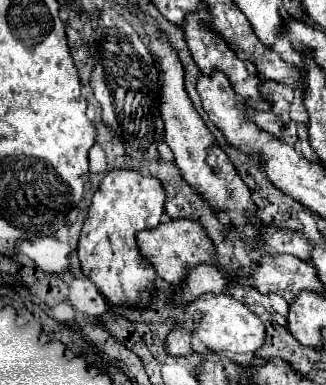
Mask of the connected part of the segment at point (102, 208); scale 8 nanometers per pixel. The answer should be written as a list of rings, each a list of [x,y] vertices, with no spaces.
[[[120,168],[110,170],[100,188],[92,196],[80,240],[78,240],[78,258],[84,276],[88,276],[96,288],[112,304],[132,304],[146,306],[154,288],[156,272],[140,256],[136,246],[136,232],[144,228],[154,228],[160,222],[164,212],[164,188],[160,180],[142,174],[140,170]]]

